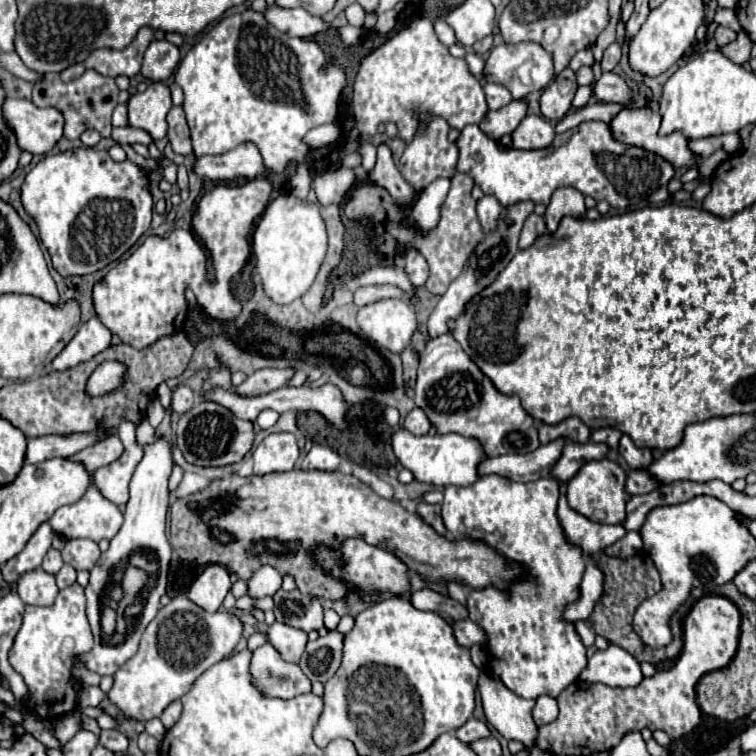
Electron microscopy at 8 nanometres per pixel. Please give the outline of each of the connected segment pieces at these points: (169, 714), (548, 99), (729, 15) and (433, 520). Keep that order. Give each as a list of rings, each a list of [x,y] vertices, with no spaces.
[[[172,701],[172,703],[164,709],[164,713],[160,715],[160,721],[162,721],[162,725],[164,725],[166,729],[170,729],[170,727],[180,719],[180,715],[182,715],[182,703],[180,703],[180,701]]]
[[[564,69],[554,81],[550,81],[550,85],[544,89],[540,97],[542,115],[552,123],[560,121],[570,111],[576,89],[576,73],[572,69]]]
[[[718,9],[716,11],[716,17],[714,17],[716,23],[720,23],[722,27],[728,27],[732,31],[740,31],[740,23],[738,23],[738,17],[736,17],[736,11],[734,9]]]
[[[420,503],[418,505],[418,515],[442,537],[448,537],[448,531],[442,523],[442,517],[440,517],[440,505],[426,505],[426,503]]]

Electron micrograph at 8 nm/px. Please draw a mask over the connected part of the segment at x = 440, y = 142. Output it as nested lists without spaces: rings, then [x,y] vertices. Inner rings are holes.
[[[418,113],[418,131],[414,135],[414,139],[408,143],[398,169],[404,175],[404,179],[414,185],[418,191],[424,189],[426,185],[430,185],[434,179],[438,177],[452,177],[456,173],[456,161],[458,161],[458,149],[454,143],[448,141],[448,123],[442,117],[436,115],[428,115],[428,113]]]

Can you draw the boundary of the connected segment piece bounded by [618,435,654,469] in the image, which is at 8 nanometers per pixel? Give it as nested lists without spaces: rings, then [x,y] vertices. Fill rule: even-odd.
[[[622,435],[618,451],[620,451],[620,455],[626,459],[626,463],[628,463],[630,469],[646,469],[646,467],[654,461],[650,449],[640,449],[640,447],[636,447],[636,445],[632,443],[632,439],[626,437],[626,435]]]

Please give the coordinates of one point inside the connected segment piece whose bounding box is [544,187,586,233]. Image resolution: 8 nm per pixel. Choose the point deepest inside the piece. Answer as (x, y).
(566, 200)

